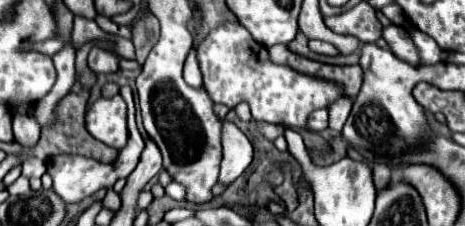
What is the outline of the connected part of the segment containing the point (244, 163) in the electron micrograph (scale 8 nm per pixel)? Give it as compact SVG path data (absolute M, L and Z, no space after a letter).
M222 121L222 151L224 157L220 165L218 183L228 187L252 163L252 143L234 123Z

